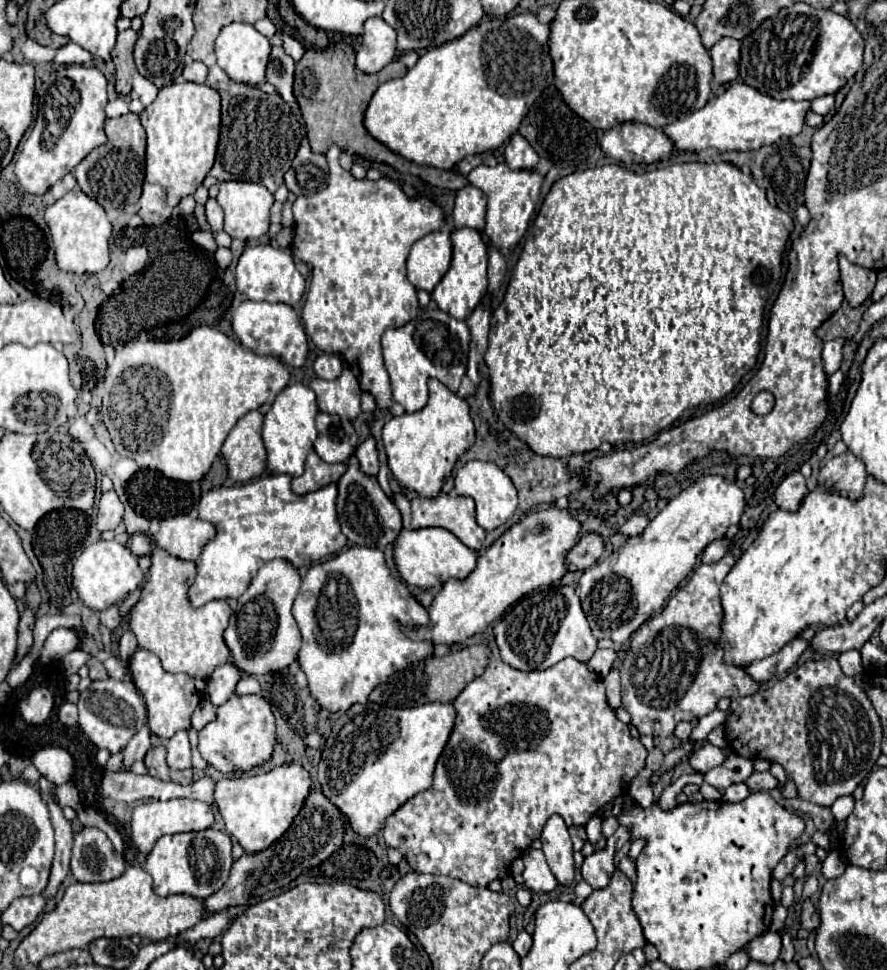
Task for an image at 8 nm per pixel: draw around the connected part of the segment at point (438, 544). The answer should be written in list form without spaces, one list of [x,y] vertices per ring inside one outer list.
[[[421,528],[403,530],[395,542],[395,564],[401,578],[417,588],[431,590],[443,586],[447,580],[465,580],[477,564],[477,556],[461,540],[457,540],[449,530],[443,528]]]

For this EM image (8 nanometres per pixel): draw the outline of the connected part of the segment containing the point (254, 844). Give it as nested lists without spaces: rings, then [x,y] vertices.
[[[301,764],[277,766],[267,774],[221,778],[215,784],[215,806],[223,816],[227,832],[241,844],[241,848],[247,854],[259,854],[287,832],[309,790],[311,778]]]

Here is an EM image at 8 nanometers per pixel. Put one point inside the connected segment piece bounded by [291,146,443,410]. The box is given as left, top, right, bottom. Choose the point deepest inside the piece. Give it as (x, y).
(356, 235)

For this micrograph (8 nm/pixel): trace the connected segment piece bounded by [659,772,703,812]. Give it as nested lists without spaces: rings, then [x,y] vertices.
[[[695,772],[695,774],[685,774],[685,776],[681,776],[681,778],[677,778],[669,788],[665,788],[665,792],[661,794],[661,798],[659,798],[659,808],[661,810],[665,810],[665,812],[669,812],[669,810],[673,810],[675,806],[677,806],[677,794],[683,790],[683,786],[685,784],[689,784],[689,782],[693,782],[693,784],[703,784],[703,778],[699,776],[699,772]]]

